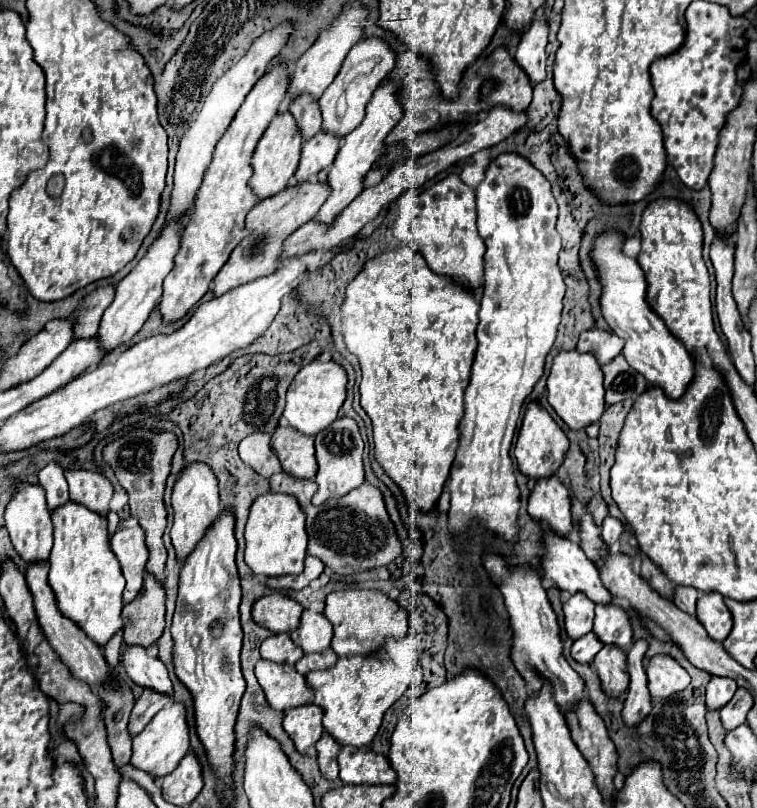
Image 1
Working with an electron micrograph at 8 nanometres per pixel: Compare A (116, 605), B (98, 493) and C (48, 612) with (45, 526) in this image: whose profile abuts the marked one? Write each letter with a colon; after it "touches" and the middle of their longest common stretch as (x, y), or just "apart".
A: touches (52, 537)
B: apart
C: touches (38, 562)

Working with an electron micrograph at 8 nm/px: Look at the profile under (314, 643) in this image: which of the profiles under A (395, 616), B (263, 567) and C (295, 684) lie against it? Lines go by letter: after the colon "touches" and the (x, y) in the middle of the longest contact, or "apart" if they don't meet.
A: touches (331, 626)
B: apart
C: apart

